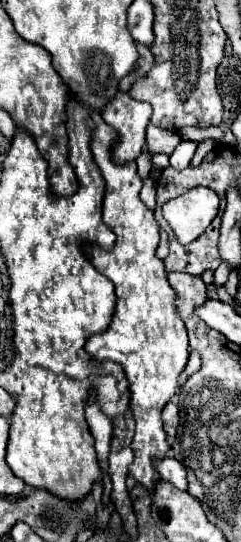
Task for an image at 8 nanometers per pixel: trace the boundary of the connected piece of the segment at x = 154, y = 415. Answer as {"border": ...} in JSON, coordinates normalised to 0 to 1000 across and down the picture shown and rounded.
{"border":[[[390,210],[398,240],[390,255],[373,262],[390,295],[440,332],[440,362],[432,362],[432,387],[423,387],[423,406],[432,413],[481,432],[481,450],[473,458],[415,461],[415,458],[373,458],[365,472],[382,487],[423,498],[423,506],[481,528],[481,576],[456,594],[456,601],[423,616],[390,616],[357,631],[357,649],[407,668],[490,668],[531,697],[531,720],[539,720],[539,756],[564,779],[564,801],[548,812],[548,830],[556,830],[556,852],[539,856],[539,878],[598,897],[622,911],[639,904],[639,893],[664,886],[664,875],[639,863],[647,849],[672,849],[705,834],[705,819],[689,812],[689,797],[672,786],[672,753],[705,742],[705,734],[739,720],[739,694],[763,686],[772,668],[780,668],[780,616],[755,587],[739,583],[722,568],[722,535],[697,524],[680,483],[647,472],[647,458],[664,446],[656,432],[656,410],[639,406],[639,391],[614,387],[589,369],[581,369],[581,347],[589,347],[589,328],[564,317],[564,299],[539,299],[523,306],[490,306],[465,299],[465,266],[481,262],[481,244],[456,236],[407,210]]]}

